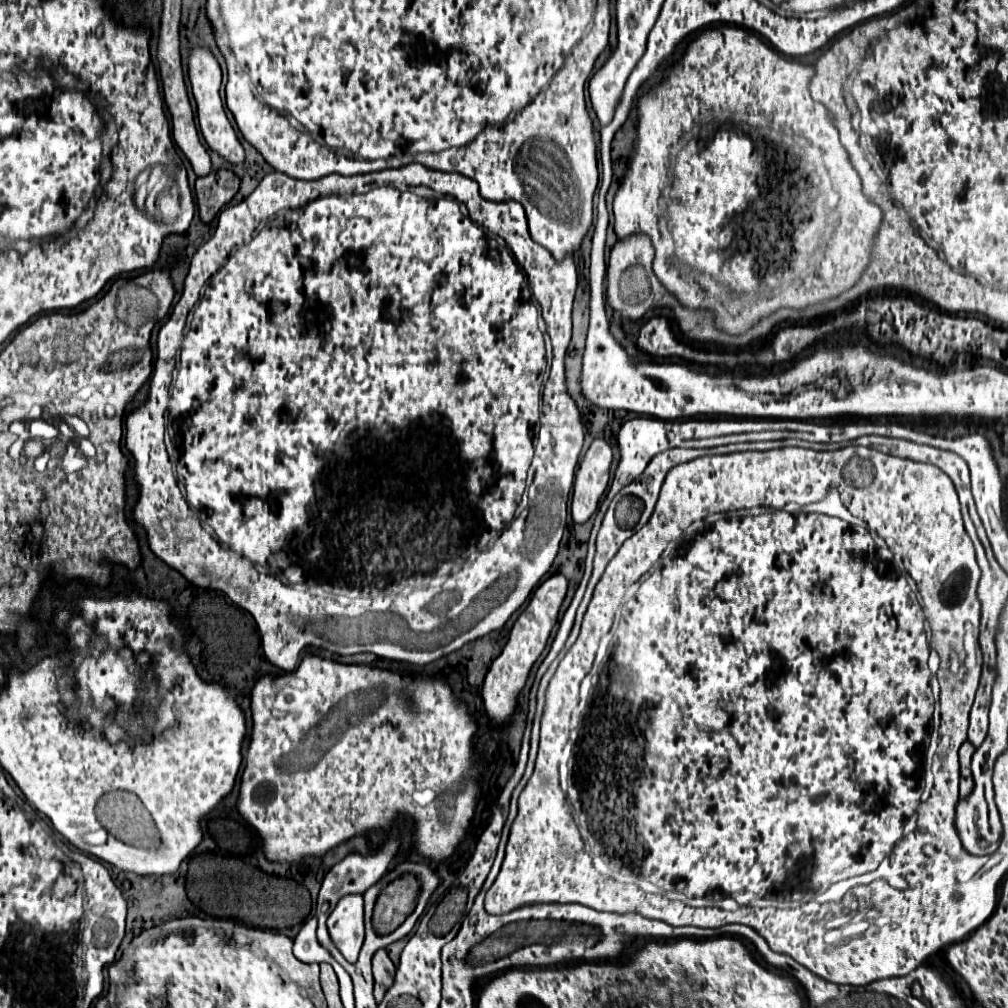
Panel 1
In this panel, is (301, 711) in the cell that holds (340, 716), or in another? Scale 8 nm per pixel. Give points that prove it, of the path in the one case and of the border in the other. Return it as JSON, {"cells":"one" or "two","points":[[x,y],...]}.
{"cells":"one","points":[[321,717]]}

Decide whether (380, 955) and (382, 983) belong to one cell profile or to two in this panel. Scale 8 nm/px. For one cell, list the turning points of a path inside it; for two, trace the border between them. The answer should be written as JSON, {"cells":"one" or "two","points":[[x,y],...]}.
{"cells":"one","points":[[380,969]]}

